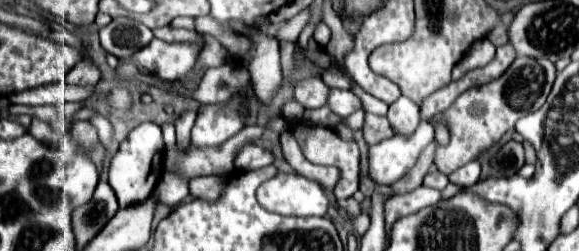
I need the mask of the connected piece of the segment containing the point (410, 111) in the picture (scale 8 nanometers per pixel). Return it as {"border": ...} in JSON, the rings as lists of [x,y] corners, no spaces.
{"border":[[[401,96],[397,102],[393,102],[389,106],[387,118],[391,122],[391,128],[399,136],[411,136],[417,130],[419,122],[421,122],[419,106],[415,102],[411,102],[409,98],[405,98],[405,96]]]}

